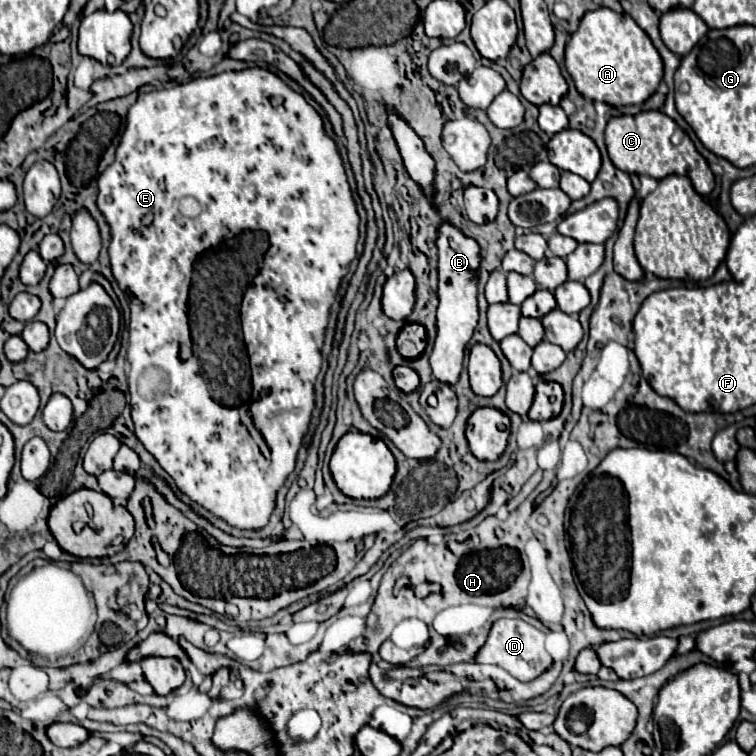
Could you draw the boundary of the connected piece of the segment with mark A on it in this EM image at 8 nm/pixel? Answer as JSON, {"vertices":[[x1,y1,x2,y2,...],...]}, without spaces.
{"vertices":[[610,8,586,12,566,46,566,70,584,98,612,106,644,104,662,80,662,60,648,34,628,16]]}

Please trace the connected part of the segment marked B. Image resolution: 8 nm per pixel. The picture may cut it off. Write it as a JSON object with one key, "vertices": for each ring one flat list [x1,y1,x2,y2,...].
{"vertices":[[444,220,438,228,438,336,430,356,434,378,454,386,462,372,462,360,468,340,478,324,478,274,480,274,480,244,464,236,460,228]]}

